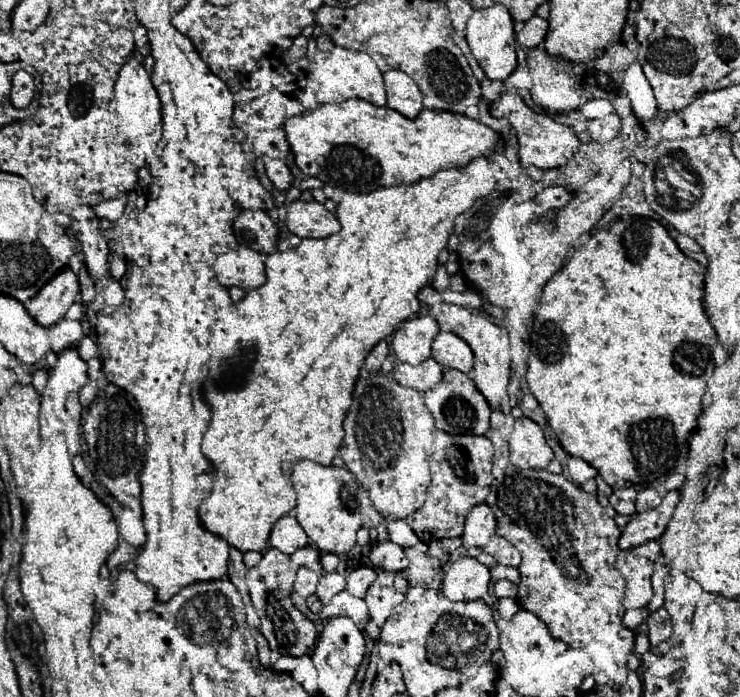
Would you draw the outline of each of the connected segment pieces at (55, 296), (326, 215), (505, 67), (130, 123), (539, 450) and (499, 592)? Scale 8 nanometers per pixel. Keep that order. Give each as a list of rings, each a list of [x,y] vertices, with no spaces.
[[[64,270],[50,284],[46,284],[32,300],[24,304],[24,310],[36,320],[36,324],[50,328],[58,324],[68,308],[76,302],[78,296],[78,280],[72,272]]]
[[[288,200],[284,204],[288,214],[288,230],[296,236],[328,236],[338,230],[338,220],[332,212],[324,208],[324,204],[318,204],[316,200]]]
[[[490,4],[486,8],[478,8],[466,22],[466,40],[470,50],[488,78],[506,80],[508,74],[516,68],[514,19],[504,4]]]
[[[130,56],[122,68],[118,70],[118,80],[114,86],[116,92],[116,116],[118,116],[118,132],[124,140],[134,140],[140,134],[150,134],[160,122],[160,98],[152,84],[150,74],[144,70],[140,60]]]
[[[518,418],[510,436],[510,464],[514,468],[546,468],[554,460],[542,430],[528,418]]]
[[[498,580],[498,582],[496,582],[496,586],[492,586],[492,590],[494,590],[494,594],[496,594],[498,598],[506,598],[506,596],[510,596],[510,598],[516,598],[518,584],[514,584],[514,582],[508,582],[508,580]]]

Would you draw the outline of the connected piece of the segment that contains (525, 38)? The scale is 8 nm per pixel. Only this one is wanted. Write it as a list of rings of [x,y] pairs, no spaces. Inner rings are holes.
[[[532,14],[528,20],[522,22],[522,28],[516,36],[524,46],[536,46],[536,44],[542,42],[542,38],[546,34],[546,28],[548,28],[546,18],[540,18],[538,14]]]

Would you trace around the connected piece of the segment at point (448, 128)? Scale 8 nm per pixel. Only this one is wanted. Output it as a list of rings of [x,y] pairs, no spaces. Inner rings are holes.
[[[346,98],[336,104],[320,104],[308,112],[302,112],[284,122],[284,136],[300,172],[318,178],[322,184],[338,186],[344,192],[364,192],[394,182],[414,182],[432,176],[440,168],[462,166],[478,156],[484,156],[496,142],[494,130],[456,112],[422,110],[418,118],[410,120],[388,106],[376,106],[362,98]]]

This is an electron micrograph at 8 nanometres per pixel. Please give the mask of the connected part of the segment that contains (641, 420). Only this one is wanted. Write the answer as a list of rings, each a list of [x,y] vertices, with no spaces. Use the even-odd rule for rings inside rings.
[[[622,218],[610,224],[610,230],[596,232],[588,238],[584,246],[574,250],[572,260],[562,266],[544,286],[542,296],[538,300],[538,310],[532,318],[530,330],[528,330],[528,342],[530,348],[536,352],[530,352],[528,358],[528,372],[526,382],[530,386],[530,392],[538,398],[542,406],[542,414],[550,424],[550,430],[554,432],[556,440],[564,448],[566,454],[576,456],[584,462],[588,462],[598,476],[608,484],[614,486],[618,480],[626,480],[630,484],[638,484],[644,488],[660,488],[662,482],[672,474],[678,466],[678,460],[682,456],[682,450],[688,442],[688,436],[692,428],[698,422],[700,412],[700,398],[704,394],[706,382],[712,374],[714,362],[712,362],[712,346],[716,344],[716,334],[710,326],[710,320],[702,308],[702,280],[704,280],[704,268],[700,268],[694,260],[686,258],[674,244],[674,240],[668,236],[668,232],[650,218]]]

